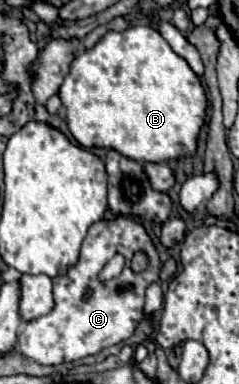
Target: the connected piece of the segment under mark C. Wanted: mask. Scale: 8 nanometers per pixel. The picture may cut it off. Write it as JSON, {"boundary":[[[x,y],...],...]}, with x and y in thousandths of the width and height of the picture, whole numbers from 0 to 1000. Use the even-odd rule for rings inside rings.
{"boundary":[[[502,560],[393,581],[343,628],[326,685],[276,716],[226,727],[226,805],[201,820],[84,846],[67,914],[167,951],[251,951],[360,924],[402,924],[410,914],[536,883],[561,867],[569,841],[586,841],[603,826],[603,768],[619,742],[661,732],[661,716],[669,664],[594,581]],[[586,648],[619,659],[628,701],[603,711],[561,711],[544,680]],[[485,659],[510,659],[527,674],[519,706],[460,732],[418,732],[410,711]],[[368,753],[385,763],[368,779],[351,779]]]}

